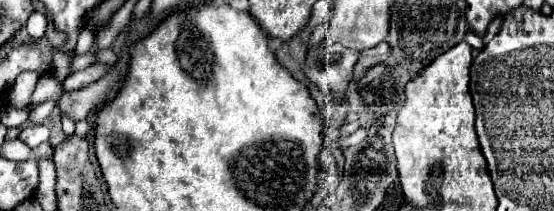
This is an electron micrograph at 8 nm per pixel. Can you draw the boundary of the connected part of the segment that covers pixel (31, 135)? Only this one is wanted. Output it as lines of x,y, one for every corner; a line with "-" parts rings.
36,124
36,126
30,126
30,128
24,128
20,132
20,140
24,144
28,144
30,148
36,148
40,146
42,142
46,142
50,138
50,130
44,126
44,124

